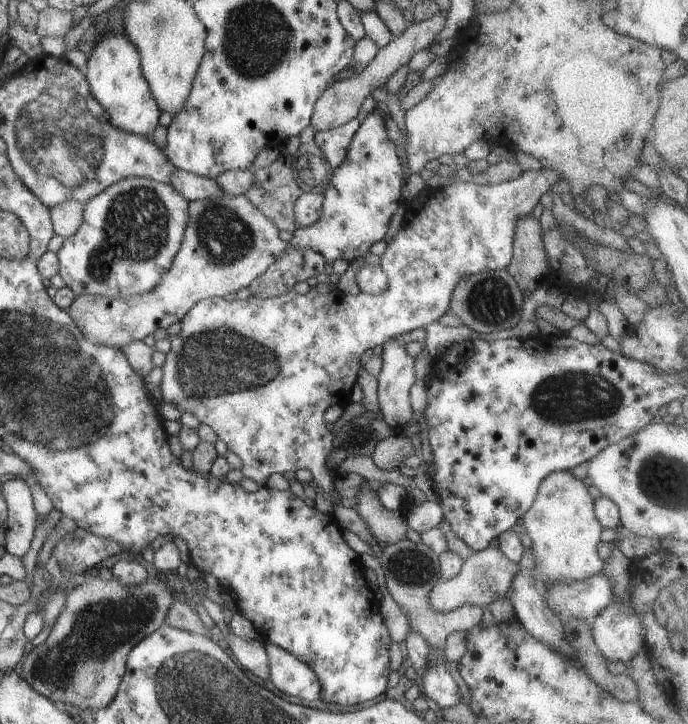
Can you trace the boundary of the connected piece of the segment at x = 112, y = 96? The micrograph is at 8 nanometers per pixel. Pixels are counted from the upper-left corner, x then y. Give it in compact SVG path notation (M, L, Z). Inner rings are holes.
M112 32L102 36L88 55L86 70L85 78L92 97L103 106L110 126L126 134L151 137L159 125L161 112L150 92L150 86L144 80L140 54L127 36Z

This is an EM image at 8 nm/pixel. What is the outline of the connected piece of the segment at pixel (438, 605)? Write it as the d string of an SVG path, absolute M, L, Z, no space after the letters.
M486 547L464 560L461 571L448 580L440 582L430 591L428 606L438 613L449 613L463 605L474 605L484 608L496 599L502 599L512 584L514 575L520 571L520 561L510 560L499 548Z

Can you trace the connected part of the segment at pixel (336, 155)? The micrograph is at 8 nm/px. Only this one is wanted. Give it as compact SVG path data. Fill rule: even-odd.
M354 118L338 128L317 131L315 134L315 140L322 150L323 157L334 170L346 160L350 143L359 128L360 121Z

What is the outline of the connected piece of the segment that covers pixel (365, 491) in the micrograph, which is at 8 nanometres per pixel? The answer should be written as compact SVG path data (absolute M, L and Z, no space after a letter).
M364 480L356 497L356 511L366 521L377 542L391 545L407 538L409 524L402 510L389 511L382 506L379 496L370 490L368 480Z

